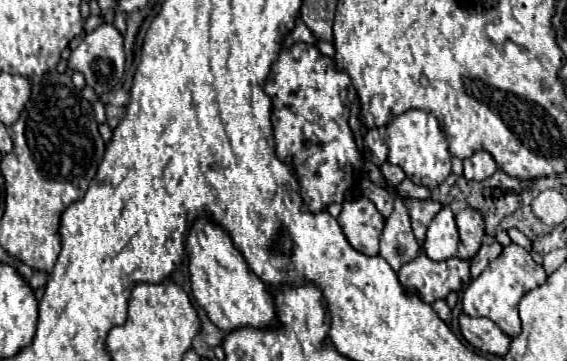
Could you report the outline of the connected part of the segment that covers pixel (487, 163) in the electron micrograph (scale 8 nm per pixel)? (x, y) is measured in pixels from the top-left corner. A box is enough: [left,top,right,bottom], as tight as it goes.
[463,150,497,180]

